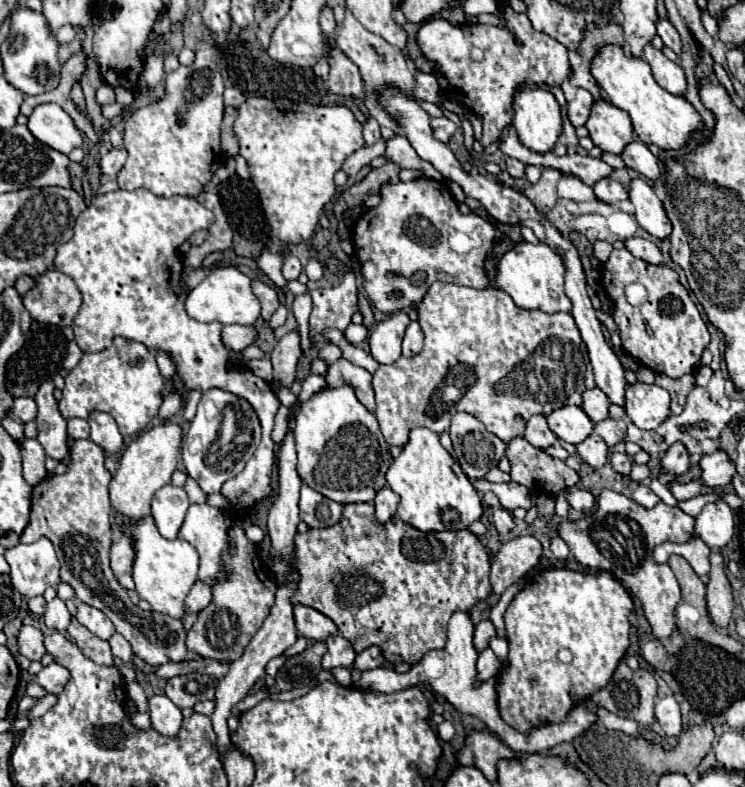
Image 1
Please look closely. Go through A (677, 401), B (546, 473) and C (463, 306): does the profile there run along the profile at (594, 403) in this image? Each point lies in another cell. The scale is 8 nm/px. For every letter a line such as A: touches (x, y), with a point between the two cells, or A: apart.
A: apart
B: apart
C: touches (582, 394)

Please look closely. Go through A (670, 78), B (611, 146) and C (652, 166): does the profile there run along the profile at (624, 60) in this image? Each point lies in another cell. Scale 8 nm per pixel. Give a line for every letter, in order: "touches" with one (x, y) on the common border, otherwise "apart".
A: touches (656, 81)
B: touches (628, 115)
C: touches (641, 141)

